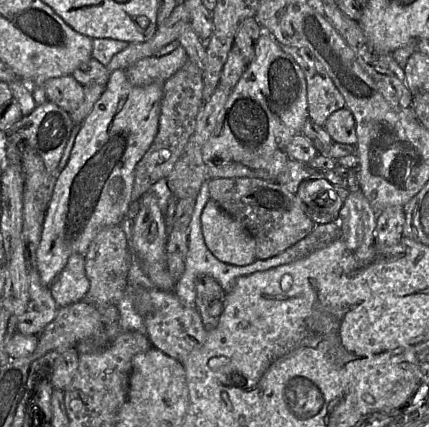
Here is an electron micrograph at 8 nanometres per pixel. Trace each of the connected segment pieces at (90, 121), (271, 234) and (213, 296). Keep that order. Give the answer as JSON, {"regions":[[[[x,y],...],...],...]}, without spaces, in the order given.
{"regions":[[[[125,69],[110,74],[104,92],[80,126],[68,162],[56,178],[45,211],[41,240],[35,255],[35,266],[45,285],[51,286],[73,254],[84,255],[99,231],[123,224],[131,203],[136,164],[151,146],[158,131],[163,84],[134,86],[128,81]]],[[[257,177],[214,178],[208,180],[209,197],[227,214],[238,220],[256,242],[256,259],[265,260],[284,252],[306,237],[315,227],[307,210],[308,205],[295,193],[290,192],[276,181]]],[[[209,275],[199,276],[195,282],[195,307],[207,331],[215,328],[224,307],[226,293],[219,283]]]]}

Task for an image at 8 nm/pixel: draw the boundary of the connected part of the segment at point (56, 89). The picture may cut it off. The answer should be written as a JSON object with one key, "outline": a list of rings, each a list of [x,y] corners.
{"outline":[[[72,75],[47,79],[42,87],[46,97],[68,113],[75,112],[84,101],[83,86]]]}

